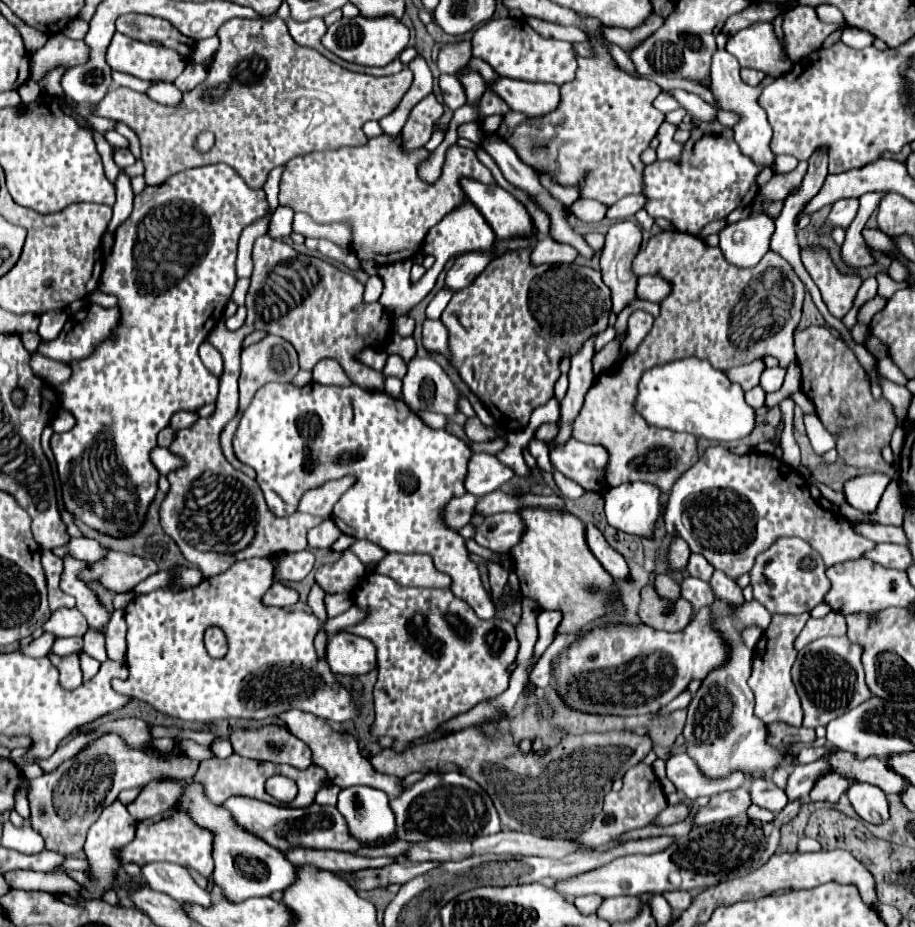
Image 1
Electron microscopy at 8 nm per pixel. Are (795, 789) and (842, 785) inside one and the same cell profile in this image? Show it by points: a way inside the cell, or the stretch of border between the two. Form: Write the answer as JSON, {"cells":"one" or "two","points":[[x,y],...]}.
{"cells":"two","points":[[809,800],[809,793],[812,791],[815,781],[818,778],[820,778],[821,775],[827,774],[831,771]]}

